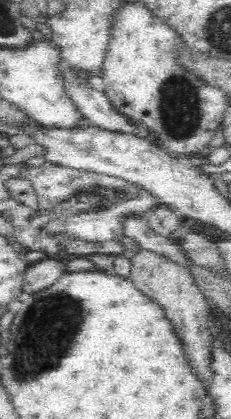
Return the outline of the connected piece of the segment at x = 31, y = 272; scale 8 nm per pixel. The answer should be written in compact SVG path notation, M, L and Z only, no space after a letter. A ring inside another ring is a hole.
M46 258L27 267L23 276L22 288L24 293L34 294L54 284L62 274L65 274L66 262Z

